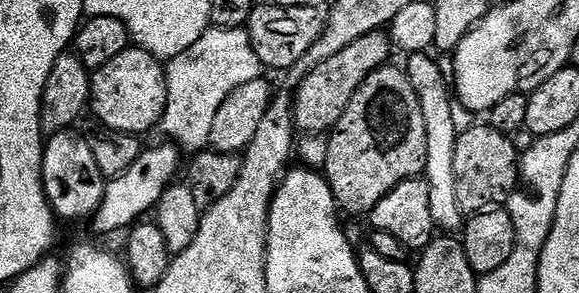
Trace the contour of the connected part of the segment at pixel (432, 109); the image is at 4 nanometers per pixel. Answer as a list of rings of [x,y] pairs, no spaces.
[[[422,51],[407,55],[404,63],[406,75],[412,88],[417,92],[421,104],[421,112],[424,115],[425,135],[428,137],[428,152],[426,153],[425,168],[423,175],[428,180],[431,193],[431,215],[435,229],[446,234],[459,233],[465,225],[465,215],[459,208],[459,201],[456,198],[456,180],[453,171],[453,157],[455,156],[456,140],[460,133],[459,126],[456,126],[453,99],[450,95],[450,88],[446,79],[437,64],[437,61],[430,54]]]

